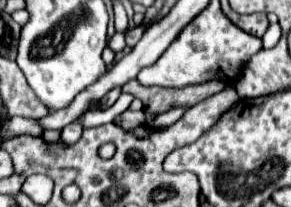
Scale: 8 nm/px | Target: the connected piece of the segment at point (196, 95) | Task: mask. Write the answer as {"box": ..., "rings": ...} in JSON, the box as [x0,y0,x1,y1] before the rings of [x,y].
{"box":[122,79,228,115],"rings":[[[132,79],[122,87],[122,91],[138,97],[144,103],[146,113],[160,115],[160,113],[166,113],[166,111],[176,109],[176,107],[190,109],[196,103],[204,101],[206,97],[222,91],[224,87],[228,87],[228,85],[226,83],[216,83],[216,81],[208,81],[208,83],[200,83],[200,85],[188,85],[188,87],[182,87],[182,89],[142,87],[138,81]]]}

